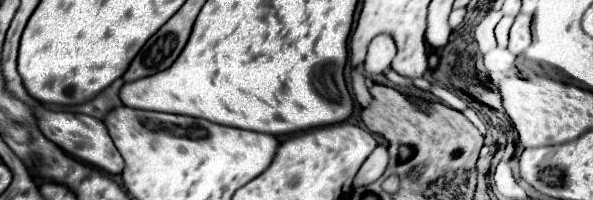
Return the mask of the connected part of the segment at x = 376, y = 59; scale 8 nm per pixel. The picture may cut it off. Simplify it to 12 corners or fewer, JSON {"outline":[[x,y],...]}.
{"outline":[[377,35],[369,45],[365,71],[385,73],[397,47],[391,35]]}

